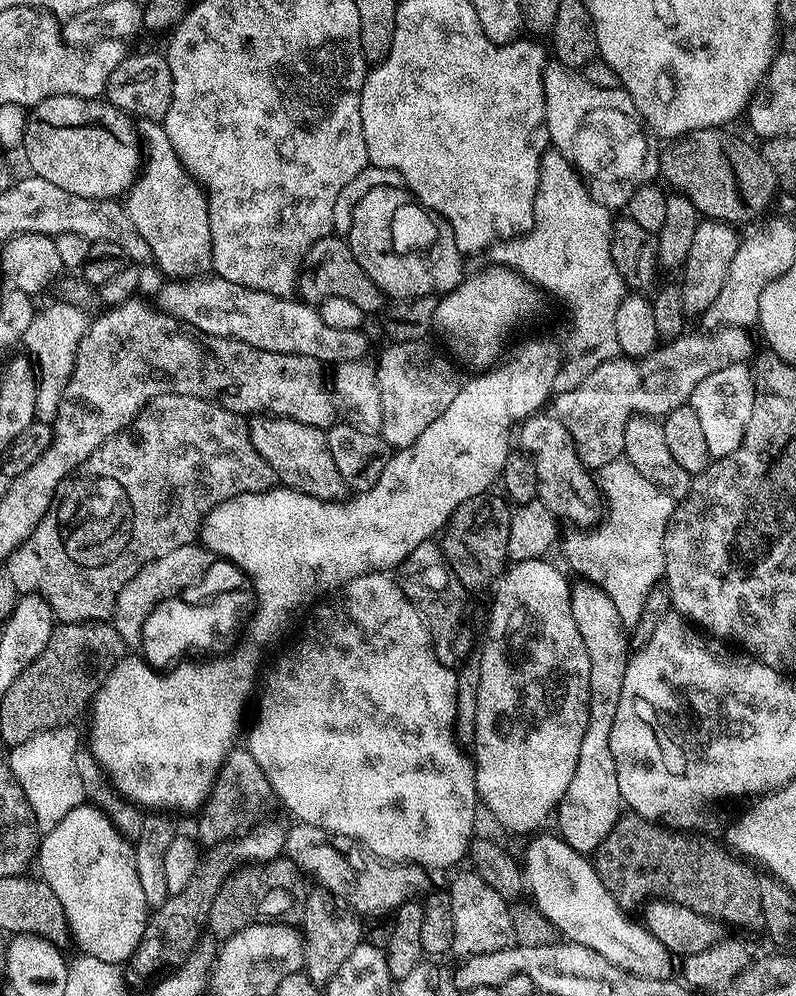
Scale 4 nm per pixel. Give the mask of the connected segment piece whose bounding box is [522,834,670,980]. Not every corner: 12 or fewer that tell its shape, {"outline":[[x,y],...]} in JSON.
{"outline":[[531,837],[527,891],[565,941],[665,979],[669,949],[564,837]]}

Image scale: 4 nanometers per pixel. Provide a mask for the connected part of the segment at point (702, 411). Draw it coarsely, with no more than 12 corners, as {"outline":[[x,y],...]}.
{"outline":[[747,363],[714,370],[694,386],[713,458],[738,450],[754,410]]}

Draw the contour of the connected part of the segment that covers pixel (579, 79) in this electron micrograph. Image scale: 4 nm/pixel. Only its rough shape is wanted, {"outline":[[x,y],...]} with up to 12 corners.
{"outline":[[544,68],[551,147],[609,210],[642,183],[648,140],[623,87]]}

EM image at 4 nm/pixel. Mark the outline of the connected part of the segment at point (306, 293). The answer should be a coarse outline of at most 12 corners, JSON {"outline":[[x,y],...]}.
{"outline":[[323,236],[302,264],[308,302],[350,298],[379,313],[384,293],[358,266],[347,239]]}

